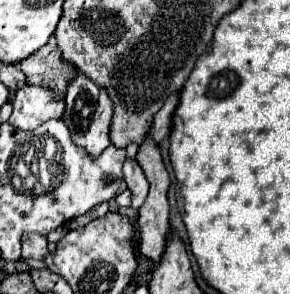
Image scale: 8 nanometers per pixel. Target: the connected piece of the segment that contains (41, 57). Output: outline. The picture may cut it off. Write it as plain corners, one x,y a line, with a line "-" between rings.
53,38
35,54
21,62
21,70
25,72
27,80
37,86
49,86
57,92
65,94
67,80
77,74
71,62
61,62
61,52
57,50
57,42

